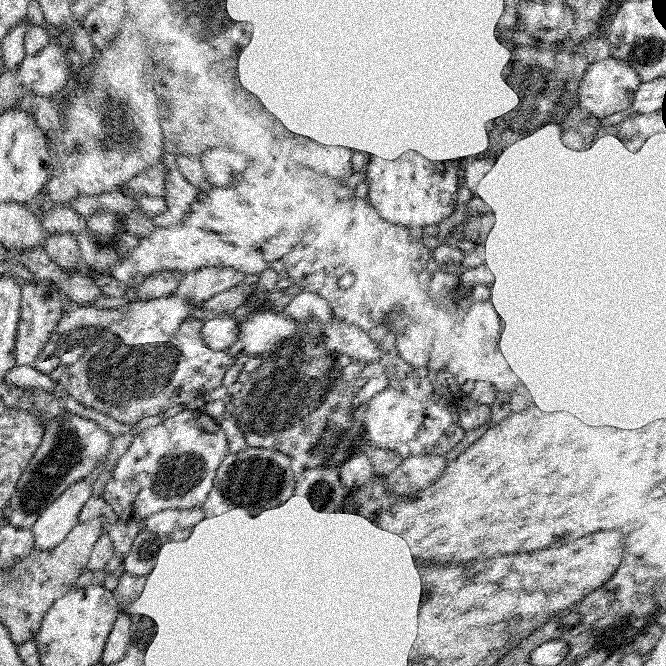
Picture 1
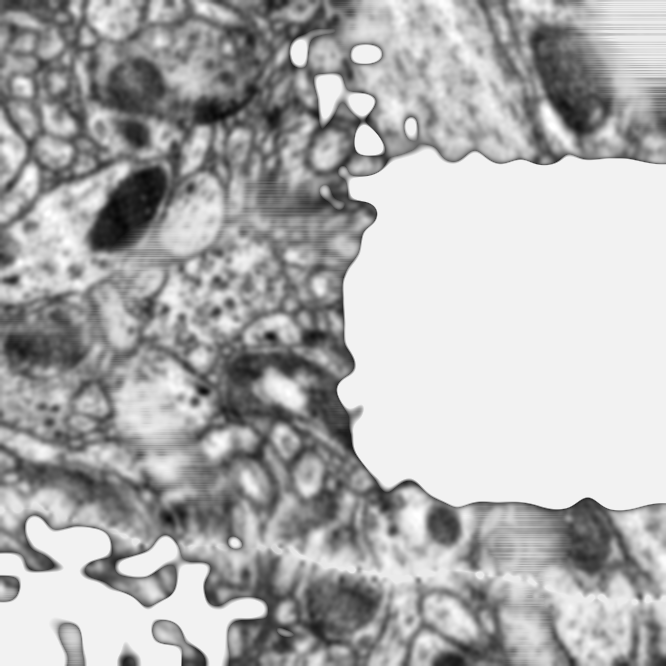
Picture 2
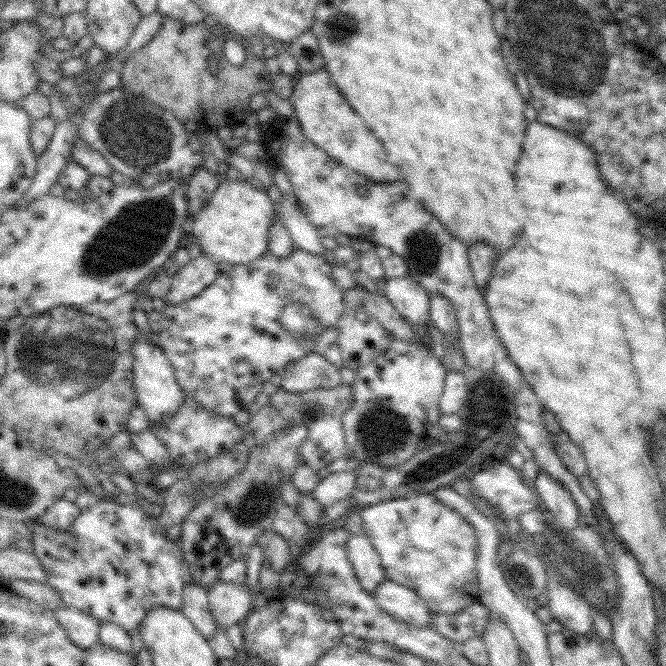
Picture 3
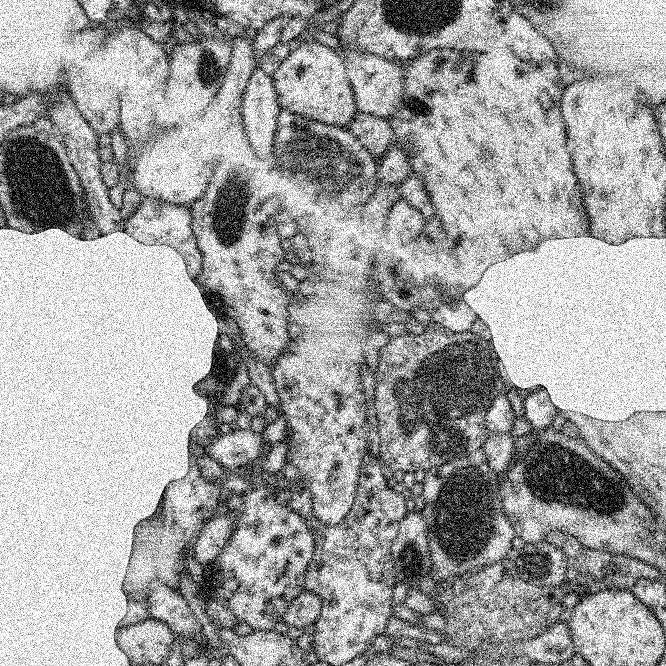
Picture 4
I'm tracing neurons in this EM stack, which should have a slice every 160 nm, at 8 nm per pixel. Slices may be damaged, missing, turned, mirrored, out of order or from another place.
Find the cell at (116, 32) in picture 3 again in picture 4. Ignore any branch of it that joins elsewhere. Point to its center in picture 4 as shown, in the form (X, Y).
(138, 66)

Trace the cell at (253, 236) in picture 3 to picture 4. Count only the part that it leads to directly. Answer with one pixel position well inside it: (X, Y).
(160, 239)

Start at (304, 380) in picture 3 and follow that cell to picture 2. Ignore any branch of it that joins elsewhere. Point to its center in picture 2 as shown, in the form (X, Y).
(277, 330)

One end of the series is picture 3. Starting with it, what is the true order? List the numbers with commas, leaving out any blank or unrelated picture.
3, 2, 1, 4

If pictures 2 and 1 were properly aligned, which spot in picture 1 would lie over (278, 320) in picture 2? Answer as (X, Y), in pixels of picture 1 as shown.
(346, 325)

